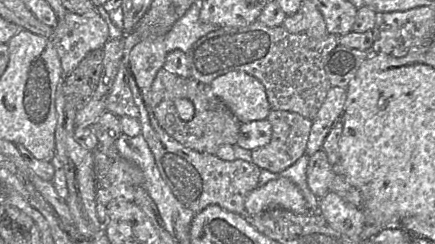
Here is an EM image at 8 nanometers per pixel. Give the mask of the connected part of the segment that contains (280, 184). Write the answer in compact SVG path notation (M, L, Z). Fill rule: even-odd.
M287 178L272 180L256 187L245 199L247 217L273 208L283 208L295 214L308 212L308 205L301 191Z

